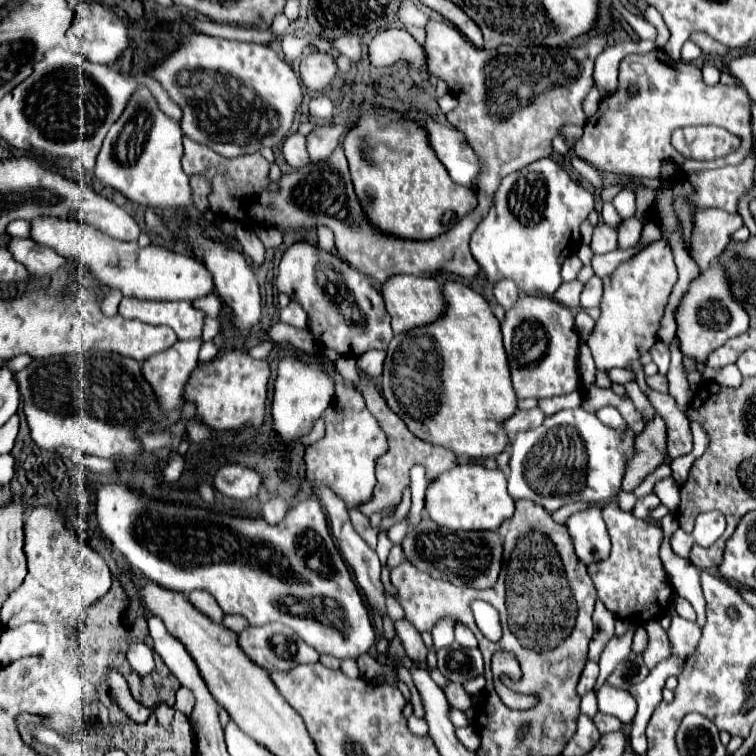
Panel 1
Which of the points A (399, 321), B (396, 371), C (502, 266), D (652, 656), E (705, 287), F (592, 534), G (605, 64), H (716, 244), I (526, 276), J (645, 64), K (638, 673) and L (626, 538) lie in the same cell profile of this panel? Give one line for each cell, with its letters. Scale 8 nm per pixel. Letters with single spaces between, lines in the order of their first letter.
A
B
C I
D
E
F
G
H
J
K
L

